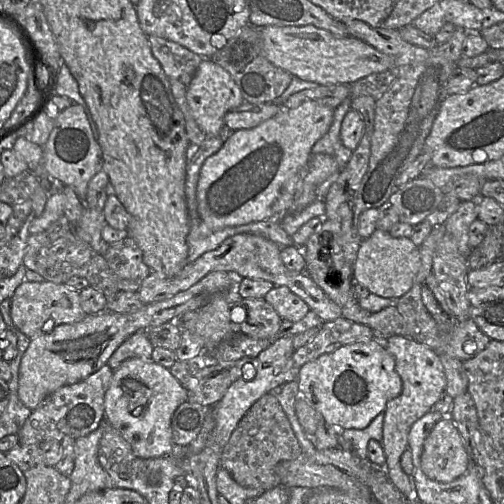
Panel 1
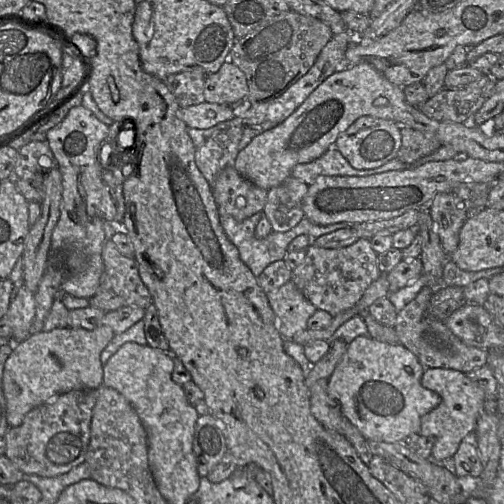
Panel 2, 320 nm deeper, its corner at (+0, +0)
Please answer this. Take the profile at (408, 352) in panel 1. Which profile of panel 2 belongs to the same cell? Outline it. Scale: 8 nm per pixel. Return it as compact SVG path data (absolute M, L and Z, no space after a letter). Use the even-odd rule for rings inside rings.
M425 368L421 385L441 397L440 404L421 417L419 436L434 436L436 442L431 457L435 462L452 458L468 434L475 434L477 420L484 411L485 393L464 372L446 368Z

